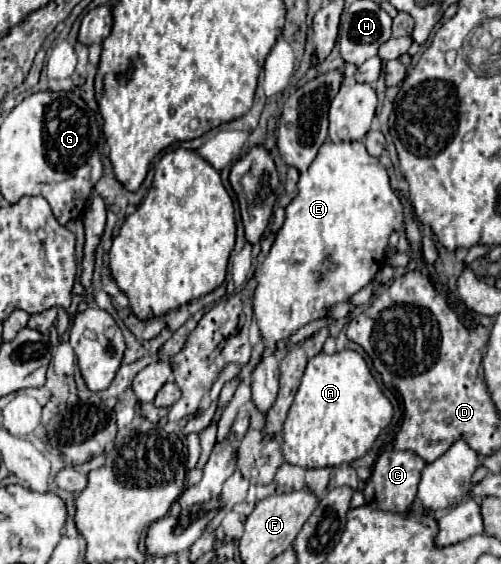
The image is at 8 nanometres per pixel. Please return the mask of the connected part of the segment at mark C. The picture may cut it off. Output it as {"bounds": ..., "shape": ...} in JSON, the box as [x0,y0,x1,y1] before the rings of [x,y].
{"bounds":[362,446,424,512],"shape":[[[388,446],[378,456],[378,460],[372,468],[372,476],[366,482],[366,488],[362,492],[368,506],[380,508],[380,510],[390,510],[390,512],[406,512],[416,498],[422,468],[424,468],[424,460],[418,454],[414,454],[410,450],[394,450],[392,446]]]}

